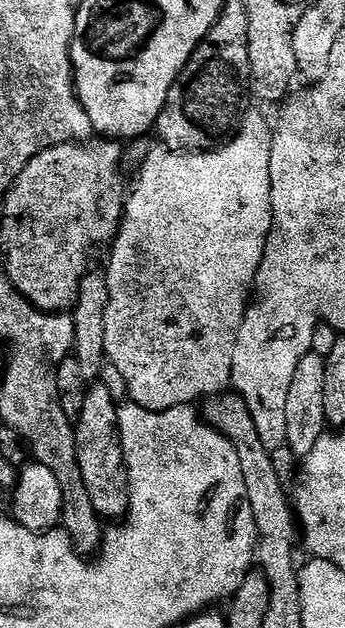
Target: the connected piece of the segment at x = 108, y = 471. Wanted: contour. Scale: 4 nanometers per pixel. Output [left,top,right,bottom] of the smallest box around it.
[74,385,130,520]

